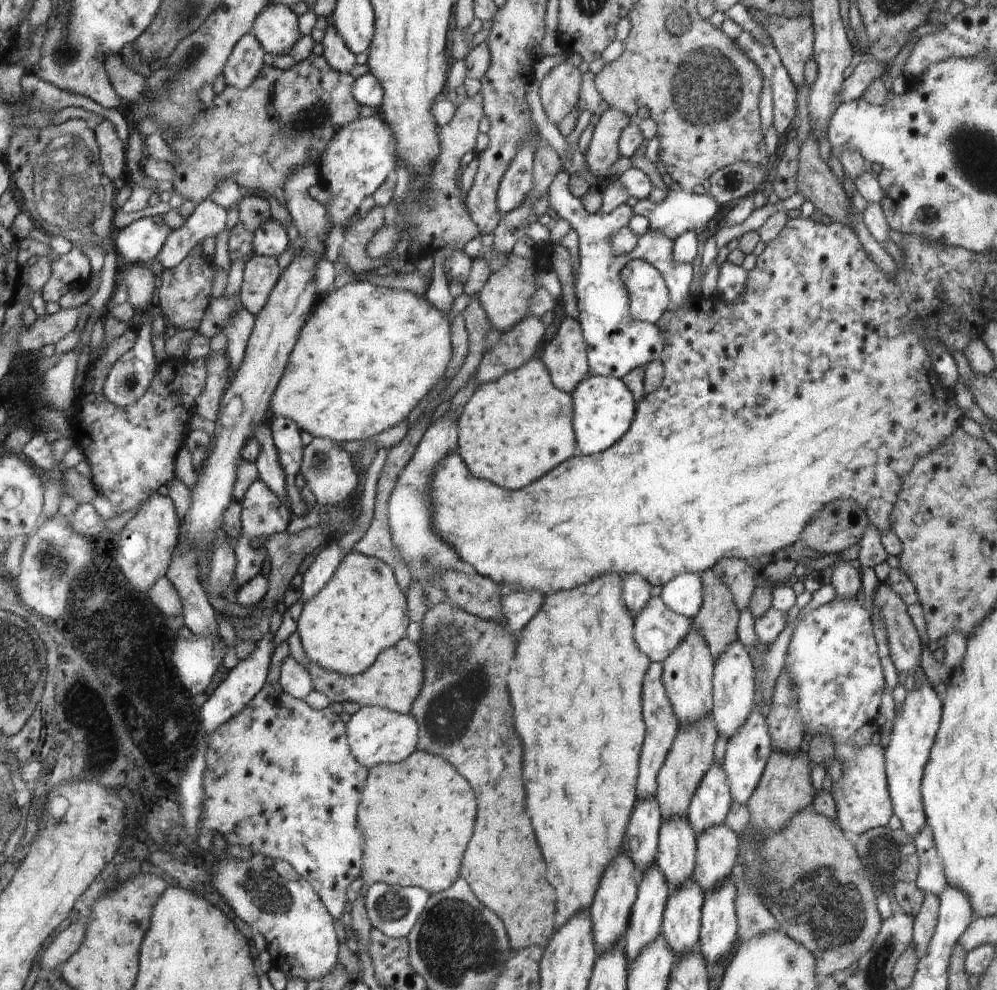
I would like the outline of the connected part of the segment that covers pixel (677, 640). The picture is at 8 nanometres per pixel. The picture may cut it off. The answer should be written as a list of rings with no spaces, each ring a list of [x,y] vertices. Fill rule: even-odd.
[[[661,596],[650,597],[634,616],[635,641],[651,662],[663,662],[690,634],[693,620],[668,608]]]

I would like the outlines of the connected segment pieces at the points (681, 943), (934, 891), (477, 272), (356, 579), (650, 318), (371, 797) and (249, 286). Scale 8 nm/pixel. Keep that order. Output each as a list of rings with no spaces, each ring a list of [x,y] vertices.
[[[694,876],[678,891],[671,889],[661,934],[676,956],[691,955],[699,948],[701,918],[706,895]]]
[[[926,824],[923,830],[914,836],[915,853],[919,858],[919,873],[915,884],[925,896],[939,896],[948,884],[941,856],[936,850],[932,829]]]
[[[536,249],[530,258],[509,253],[507,263],[494,272],[491,272],[489,264],[482,257],[472,258],[469,279],[463,286],[463,290],[468,296],[472,293],[478,293],[482,308],[486,311],[489,321],[497,331],[508,331],[527,316],[531,298],[536,291],[542,288],[538,276],[544,274],[544,270],[546,272],[552,270],[550,266],[553,266],[552,262],[548,260],[548,256],[544,258],[542,252],[542,249]]]
[[[350,551],[345,554],[327,586],[316,593],[312,600],[298,607],[295,614],[296,631],[305,656],[310,661],[341,675],[356,676],[374,666],[382,652],[394,647],[398,640],[406,636],[406,628],[410,624],[406,610],[406,598],[396,584],[394,572],[381,559]]]
[[[637,259],[625,264],[620,272],[629,294],[630,316],[635,321],[657,323],[668,311],[668,293],[657,268],[643,259]]]
[[[416,750],[399,763],[380,763],[370,769],[368,774],[368,788],[364,789],[364,804],[360,805],[360,830],[364,832],[364,836],[368,836],[368,852],[364,852],[363,863],[364,870],[361,876],[364,879],[364,889],[367,889],[374,883],[386,883],[389,885],[400,885],[401,887],[422,887],[427,889],[430,894],[446,891],[450,884],[454,883],[458,870],[460,870],[460,862],[462,862],[462,854],[470,842],[472,830],[474,830],[474,820],[476,820],[476,796],[472,792],[472,788],[468,786],[468,782],[440,756],[428,754],[423,750]]]
[[[252,255],[245,264],[239,297],[242,306],[258,315],[267,304],[281,273],[277,260],[271,256]]]

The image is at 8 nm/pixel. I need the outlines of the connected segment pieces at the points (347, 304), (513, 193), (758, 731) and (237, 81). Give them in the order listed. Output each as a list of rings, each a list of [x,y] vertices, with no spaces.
[[[354,281],[316,302],[272,396],[270,418],[290,419],[302,432],[337,443],[366,440],[402,422],[436,385],[450,356],[450,324],[428,300],[423,302],[413,292]]]
[[[535,128],[527,135],[524,148],[519,150],[499,184],[498,205],[500,213],[518,208],[533,189],[534,150],[529,144],[532,135],[538,135]]]
[[[756,707],[738,735],[728,739],[724,761],[721,763],[734,802],[746,804],[750,800],[762,780],[763,772],[772,752],[774,752],[774,741],[771,739],[764,712],[760,712]]]
[[[247,32],[239,40],[224,72],[227,85],[234,85],[243,89],[254,84],[264,67],[264,50],[262,47],[263,45],[259,43],[252,32]]]

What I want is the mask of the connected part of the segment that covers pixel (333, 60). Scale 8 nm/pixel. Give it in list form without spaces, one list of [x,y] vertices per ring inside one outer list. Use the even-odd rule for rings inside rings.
[[[332,13],[327,16],[325,30],[321,40],[323,57],[333,69],[341,73],[349,73],[350,68],[356,64],[356,54],[344,44],[343,37],[339,35],[338,29],[333,25]]]

